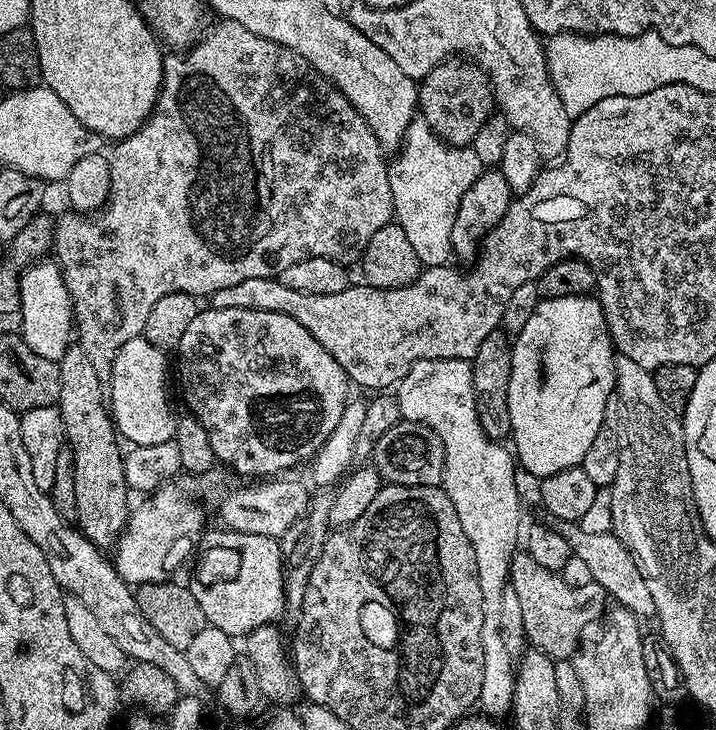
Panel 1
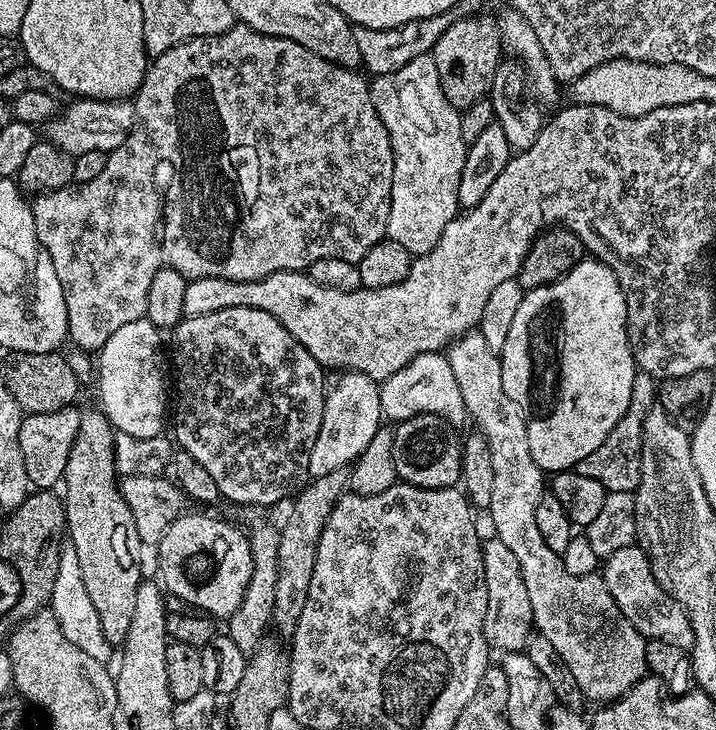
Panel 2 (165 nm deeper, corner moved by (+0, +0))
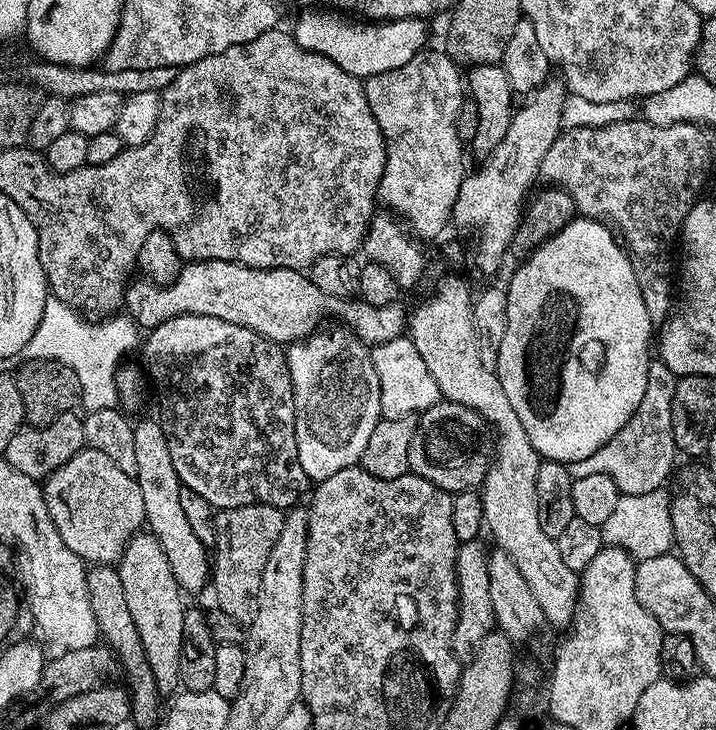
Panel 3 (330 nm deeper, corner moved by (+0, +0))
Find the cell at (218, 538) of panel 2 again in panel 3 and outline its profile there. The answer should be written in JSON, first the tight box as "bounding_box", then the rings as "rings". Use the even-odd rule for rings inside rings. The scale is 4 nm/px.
{"bounding_box":[133,419,210,592],"rings":[[[159,419],[136,420],[133,423],[134,450],[138,470],[135,478],[143,495],[147,531],[162,542],[162,550],[166,550],[166,559],[170,562],[170,570],[174,570],[174,578],[181,592],[205,591],[210,580],[210,552],[197,536],[194,535],[190,522],[186,522],[186,514],[182,510],[178,470],[174,470],[174,458],[170,458],[170,446],[166,442],[166,434],[162,430]]]}

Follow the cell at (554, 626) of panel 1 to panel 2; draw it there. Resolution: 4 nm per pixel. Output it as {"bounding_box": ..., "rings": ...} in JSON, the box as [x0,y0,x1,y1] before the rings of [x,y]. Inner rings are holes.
{"bounding_box":[484,538,534,653],"rings":[[[495,538],[485,539],[484,571],[488,573],[488,617],[484,623],[484,633],[489,649],[497,653],[519,652],[527,649],[534,632],[530,594],[526,592],[526,582],[522,580],[522,570],[518,558],[506,547],[506,542]]]}

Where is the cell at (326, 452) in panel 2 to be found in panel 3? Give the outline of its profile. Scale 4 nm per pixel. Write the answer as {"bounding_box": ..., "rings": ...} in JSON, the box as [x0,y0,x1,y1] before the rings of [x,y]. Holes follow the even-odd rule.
{"bounding_box":[286,328,382,482],"rings":[[[328,328],[317,330],[294,344],[287,345],[286,355],[288,369],[292,379],[294,394],[294,430],[298,442],[298,462],[309,481],[319,482],[330,478],[330,474],[338,474],[338,470],[346,470],[359,465],[362,450],[366,450],[366,442],[374,426],[382,419],[380,414],[380,391],[378,390],[378,374],[374,374],[372,353],[365,344],[352,333],[351,328]]]}

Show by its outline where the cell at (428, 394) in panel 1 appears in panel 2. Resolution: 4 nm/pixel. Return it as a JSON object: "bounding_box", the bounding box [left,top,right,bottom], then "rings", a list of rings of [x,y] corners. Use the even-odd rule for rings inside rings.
{"bounding_box":[379,352,466,426],"rings":[[[427,352],[414,358],[398,374],[386,378],[379,385],[380,410],[392,422],[408,420],[412,416],[431,414],[441,416],[453,426],[460,426],[466,420],[462,390],[458,390],[458,378],[454,378],[454,370],[450,370],[447,355],[438,352]]]}

